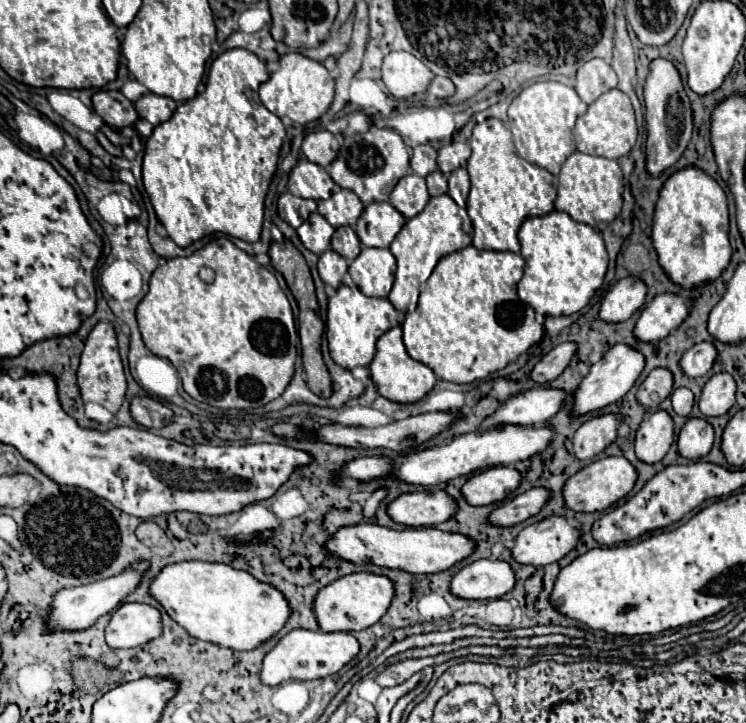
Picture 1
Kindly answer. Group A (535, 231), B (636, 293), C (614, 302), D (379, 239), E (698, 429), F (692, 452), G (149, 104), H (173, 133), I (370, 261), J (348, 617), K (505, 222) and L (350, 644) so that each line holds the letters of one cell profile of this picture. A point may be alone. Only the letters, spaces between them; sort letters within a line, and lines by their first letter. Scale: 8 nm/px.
A
B C
D
E F
G
H
I
J
K
L

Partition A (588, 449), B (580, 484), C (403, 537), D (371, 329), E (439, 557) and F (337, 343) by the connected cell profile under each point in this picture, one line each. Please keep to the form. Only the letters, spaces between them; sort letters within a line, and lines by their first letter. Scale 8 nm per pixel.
A
B
C E
D F

